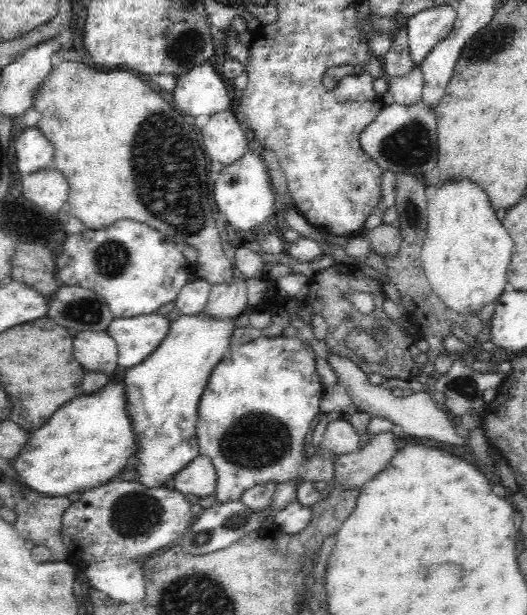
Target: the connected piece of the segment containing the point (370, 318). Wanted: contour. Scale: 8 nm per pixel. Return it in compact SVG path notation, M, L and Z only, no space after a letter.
M334 264L327 269L323 269L315 275L311 275L309 279L309 293L303 300L309 308L311 308L316 315L323 317L328 325L328 337L325 339L327 345L330 347L330 353L338 355L339 357L353 358L353 353L344 347L343 341L345 336L355 328L363 330L375 327L375 313L373 315L363 314L359 312L345 295L350 295L355 291L368 292L373 295L375 302L375 311L383 309L383 301L386 298L383 292L383 287L378 283L377 278L370 271L361 268L358 265Z

